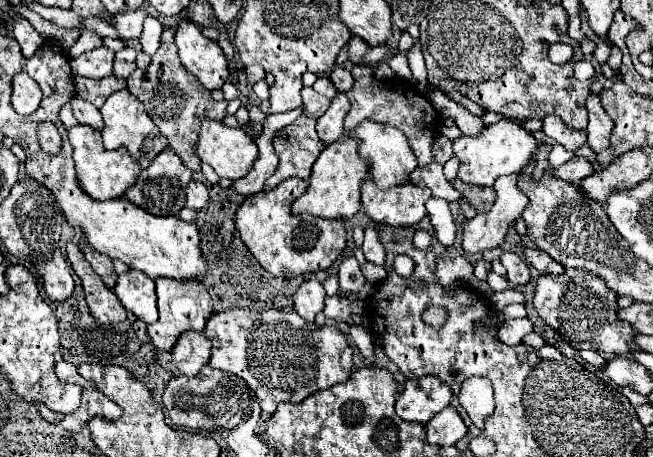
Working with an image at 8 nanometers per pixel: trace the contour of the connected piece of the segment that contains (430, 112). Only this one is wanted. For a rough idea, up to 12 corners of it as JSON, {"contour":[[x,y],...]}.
{"contour":[[353,68],[345,130],[365,118],[407,136],[419,166],[433,160],[439,114],[413,86]]}

